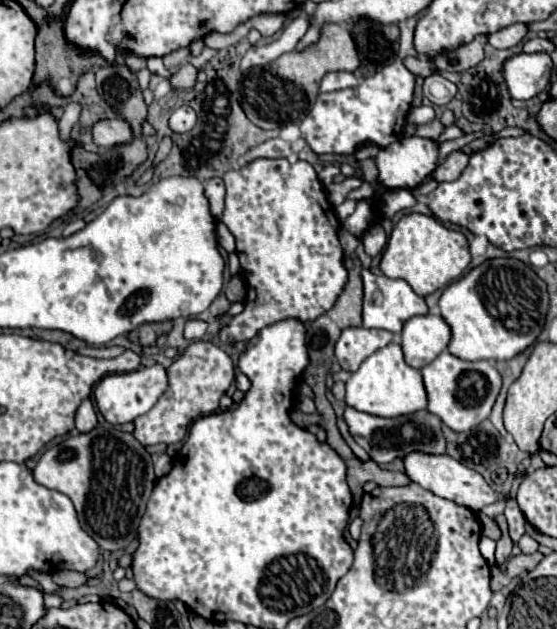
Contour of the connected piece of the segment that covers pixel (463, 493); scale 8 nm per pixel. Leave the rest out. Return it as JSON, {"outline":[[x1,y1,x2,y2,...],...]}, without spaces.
{"outline":[[409,452,405,454,403,458,403,466,405,466,405,474,409,476,411,482,419,484,421,488,437,494,437,496,443,496,443,498,449,498,449,500,455,500,457,504,461,506,467,506,471,508,473,512,479,512,483,506,495,502,495,500,501,500,499,494,495,494,489,484,483,480,481,474,477,474,475,470,459,464,457,460,451,460,451,456,447,454,425,454,425,452]]}

